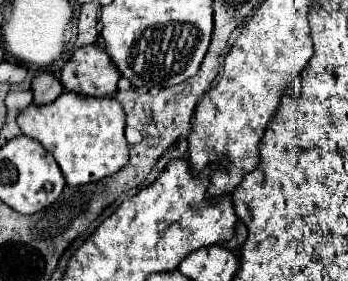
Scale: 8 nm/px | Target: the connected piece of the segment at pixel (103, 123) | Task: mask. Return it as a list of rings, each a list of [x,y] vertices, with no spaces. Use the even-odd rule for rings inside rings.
[[[62,92],[54,104],[30,104],[18,114],[22,134],[38,140],[58,162],[66,184],[80,186],[118,172],[128,162],[128,142],[124,138],[126,116],[116,98],[92,98],[78,92]]]

